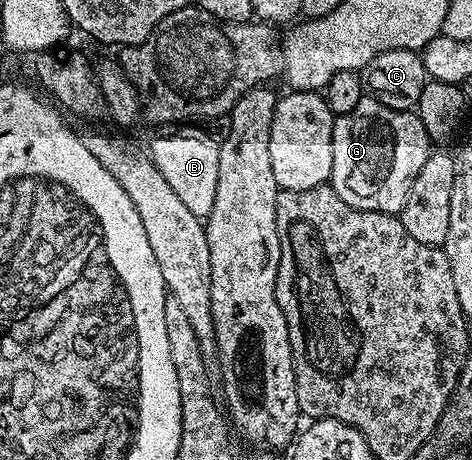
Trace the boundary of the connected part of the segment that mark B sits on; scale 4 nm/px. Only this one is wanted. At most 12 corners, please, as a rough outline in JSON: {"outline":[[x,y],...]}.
{"outline":[[164,135],[150,158],[202,221],[214,209],[220,144]]}

